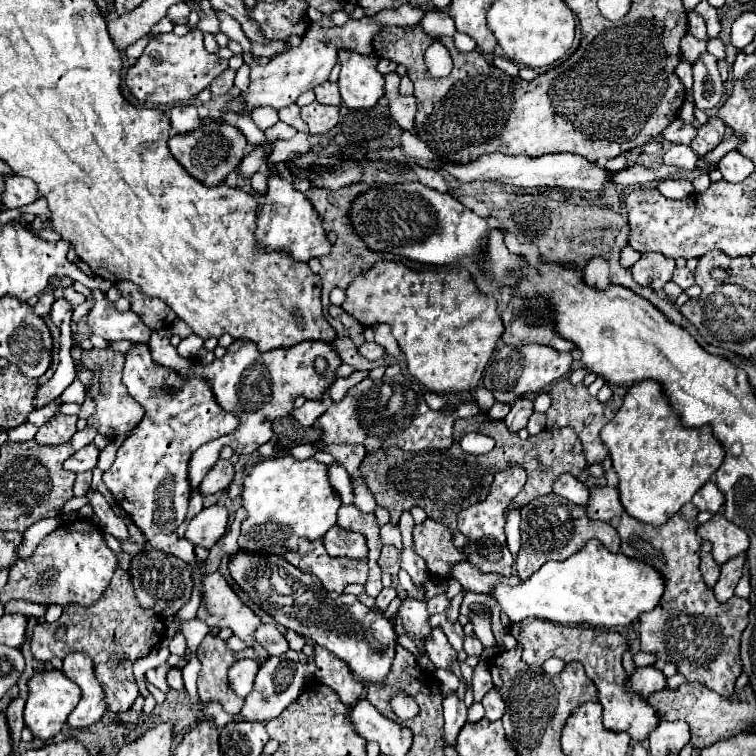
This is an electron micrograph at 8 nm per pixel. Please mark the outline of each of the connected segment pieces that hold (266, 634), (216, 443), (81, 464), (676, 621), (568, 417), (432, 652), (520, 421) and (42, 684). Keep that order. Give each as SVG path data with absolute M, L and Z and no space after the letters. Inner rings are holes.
M260 625L254 637L256 643L260 643L270 655L280 655L288 651L288 643L276 625Z
M170 329L152 331L148 345L152 349L156 363L166 365L166 367L178 371L180 375L202 375L204 379L210 379L216 399L246 399L246 413L244 415L242 415L242 411L238 413L238 417L246 423L242 423L234 433L214 439L210 443L204 443L202 447L198 447L194 451L190 465L188 465L188 479L190 479L192 489L198 489L206 471L216 463L222 445L230 445L238 455L248 455L248 453L256 451L258 445L268 443L274 437L274 431L272 431L274 419L288 415L292 411L294 399L298 395L302 395L306 399L314 399L314 401L320 399L322 391L332 385L334 373L336 373L338 365L342 363L338 359L338 355L334 353L332 345L326 345L322 341L302 341L290 349L272 349L266 353L262 353L258 349L258 345L254 345L250 341L234 341L226 349L226 355L222 359L214 359L212 363L204 365L200 361L194 363L194 359L180 357L176 353L176 349L170 345L170 337L172 337ZM320 355L328 361L328 367L324 373L318 373L316 365L314 365L316 357L320 357Z
M94 443L82 447L80 451L76 451L72 457L68 457L64 461L64 469L72 471L72 473L80 473L80 471L92 471L96 467L98 461L98 449Z
M592 487L590 495L590 503L586 505L588 515L592 519L610 523L622 539L620 551L626 557L654 567L664 579L664 595L660 597L658 605L640 615L640 649L656 659L674 663L678 673L684 675L688 683L702 683L718 695L730 697L734 693L734 683L742 673L738 643L748 625L750 603L748 599L740 597L720 603L716 601L712 589L704 583L698 569L702 539L696 533L698 511L694 505L686 503L664 525L656 527L626 515L614 487Z
M560 379L550 387L550 397L552 397L552 405L546 411L546 429L560 429L560 427L572 427L578 435L578 439L582 441L582 451L586 457L586 463L602 463L604 457L608 455L606 447L600 441L600 429L612 419L612 415L618 411L618 407L622 405L622 397L624 397L626 389L616 387L614 389L614 397L608 403L600 403L596 397L590 397L586 387L582 383L572 385L568 379Z
M440 627L432 629L432 633L426 639L424 647L426 647L426 653L428 653L430 661L436 667L450 669L452 673L456 673L460 677L460 681L464 681L462 675L460 675L460 665L456 661L456 651L450 647L450 643L448 643L448 639L446 639L446 635L444 635L444 631Z
M518 397L514 403L512 403L512 409L510 413L506 415L504 423L506 427L510 427L510 431L518 433L522 427L526 427L530 415L532 415L532 399L530 397Z
M50 669L50 671L36 673L28 681L28 701L26 701L26 709L24 709L24 721L30 727L32 735L38 739L44 739L44 741L54 737L66 723L66 717L70 715L70 711L78 705L80 695L82 695L80 687L76 683L72 683L62 671Z

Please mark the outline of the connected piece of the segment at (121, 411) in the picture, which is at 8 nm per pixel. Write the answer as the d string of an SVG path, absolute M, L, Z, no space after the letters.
M82 349L82 359L78 363L80 369L92 371L92 383L88 387L88 393L92 401L96 403L96 413L90 415L86 421L88 425L96 427L96 431L104 437L118 437L128 431L132 431L140 421L142 421L142 407L130 397L122 383L122 353L118 351L108 351L108 349Z

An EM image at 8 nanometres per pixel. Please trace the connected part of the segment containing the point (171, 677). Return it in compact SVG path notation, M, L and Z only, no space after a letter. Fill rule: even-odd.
M172 667L172 669L168 671L168 685L170 685L172 689L176 689L176 691L182 691L182 689L184 689L184 681L182 681L182 671L180 671L180 667Z

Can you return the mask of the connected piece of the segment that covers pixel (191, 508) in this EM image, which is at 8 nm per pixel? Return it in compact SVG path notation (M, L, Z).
M194 490L191 493L189 505L188 505L188 513L187 519L191 520L196 513L200 513L202 511L202 497L200 497L200 493Z

